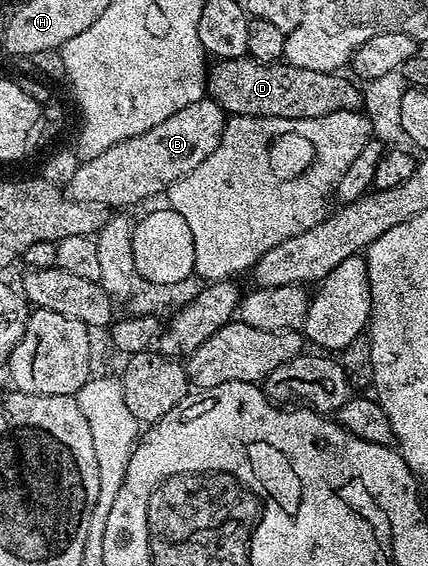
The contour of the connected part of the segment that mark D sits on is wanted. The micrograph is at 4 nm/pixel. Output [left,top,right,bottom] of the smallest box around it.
[206,55,364,120]

